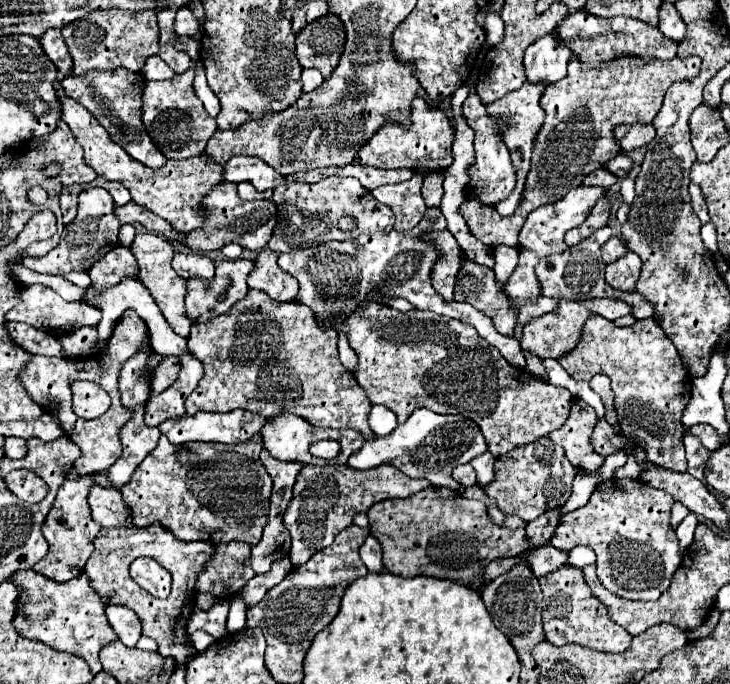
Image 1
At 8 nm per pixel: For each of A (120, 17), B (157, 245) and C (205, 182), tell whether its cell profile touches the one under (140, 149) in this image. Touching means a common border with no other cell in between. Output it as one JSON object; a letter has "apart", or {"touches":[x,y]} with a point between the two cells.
{"A":{"touches":[105,70]},"B":"apart","C":{"touches":[107,131]}}

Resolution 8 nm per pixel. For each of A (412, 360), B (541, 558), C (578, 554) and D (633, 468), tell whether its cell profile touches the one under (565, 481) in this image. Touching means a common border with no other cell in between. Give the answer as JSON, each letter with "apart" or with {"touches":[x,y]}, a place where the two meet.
{"A":{"touches":[521,445]},"B":"apart","C":"apart","D":"apart"}

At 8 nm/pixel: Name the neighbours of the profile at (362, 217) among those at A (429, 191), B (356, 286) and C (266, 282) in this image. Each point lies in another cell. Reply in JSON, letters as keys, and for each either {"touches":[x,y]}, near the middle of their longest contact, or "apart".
{"A":"apart","B":{"touches":[337,240]},"C":{"touches":[273,251]}}

